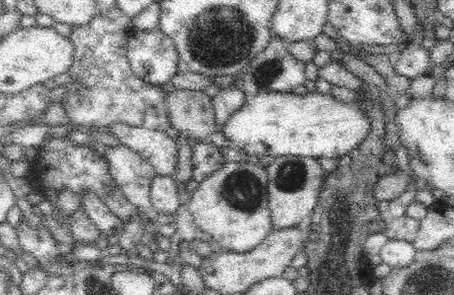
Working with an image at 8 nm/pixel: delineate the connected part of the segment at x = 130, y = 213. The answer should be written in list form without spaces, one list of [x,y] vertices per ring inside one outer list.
[[[64,136],[50,138],[38,147],[37,158],[25,176],[33,191],[32,198],[43,198],[42,195],[45,191],[52,191],[52,193],[57,195],[66,189],[66,191],[70,191],[70,193],[74,193],[78,197],[89,191],[89,193],[93,193],[98,199],[101,199],[102,203],[106,207],[109,207],[109,210],[123,222],[137,215],[137,218],[141,219],[141,222],[145,226],[148,225],[148,218],[142,215],[142,212],[138,211],[138,208],[134,204],[126,200],[126,196],[122,194],[122,190],[112,180],[110,168],[108,168],[108,160],[87,146],[72,144]]]

